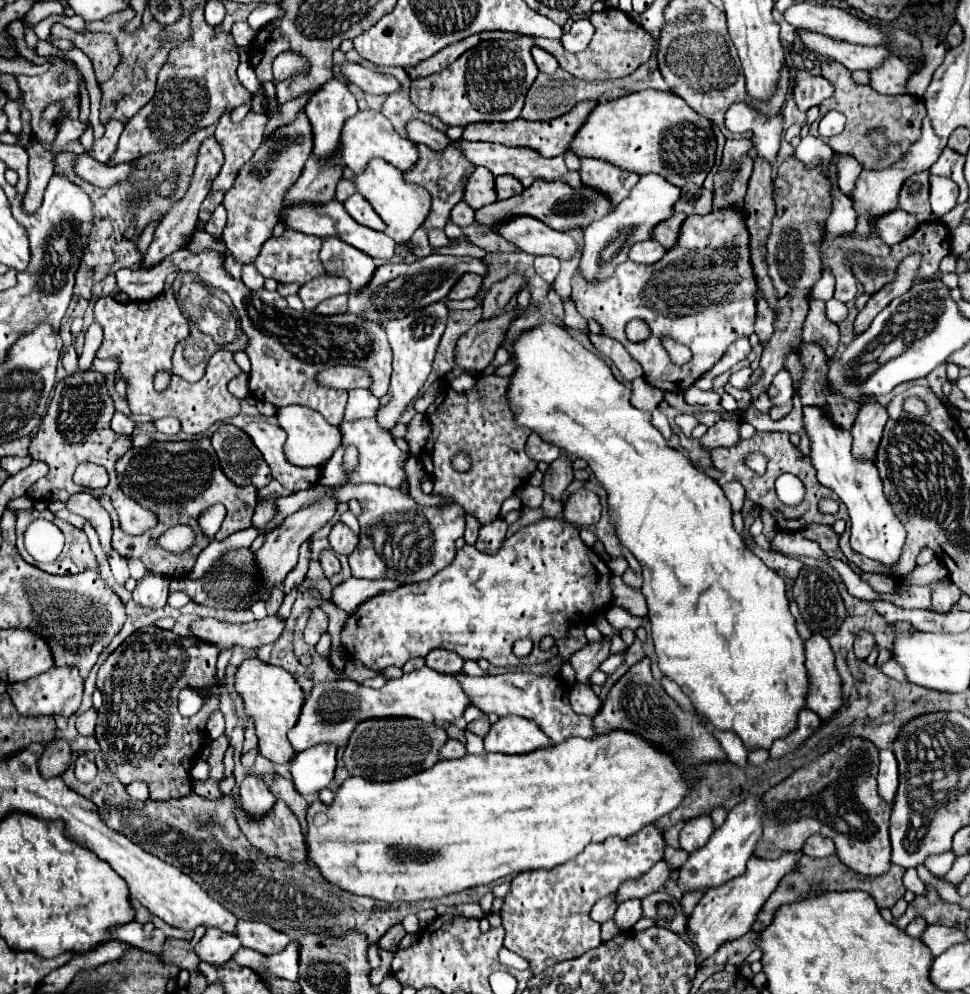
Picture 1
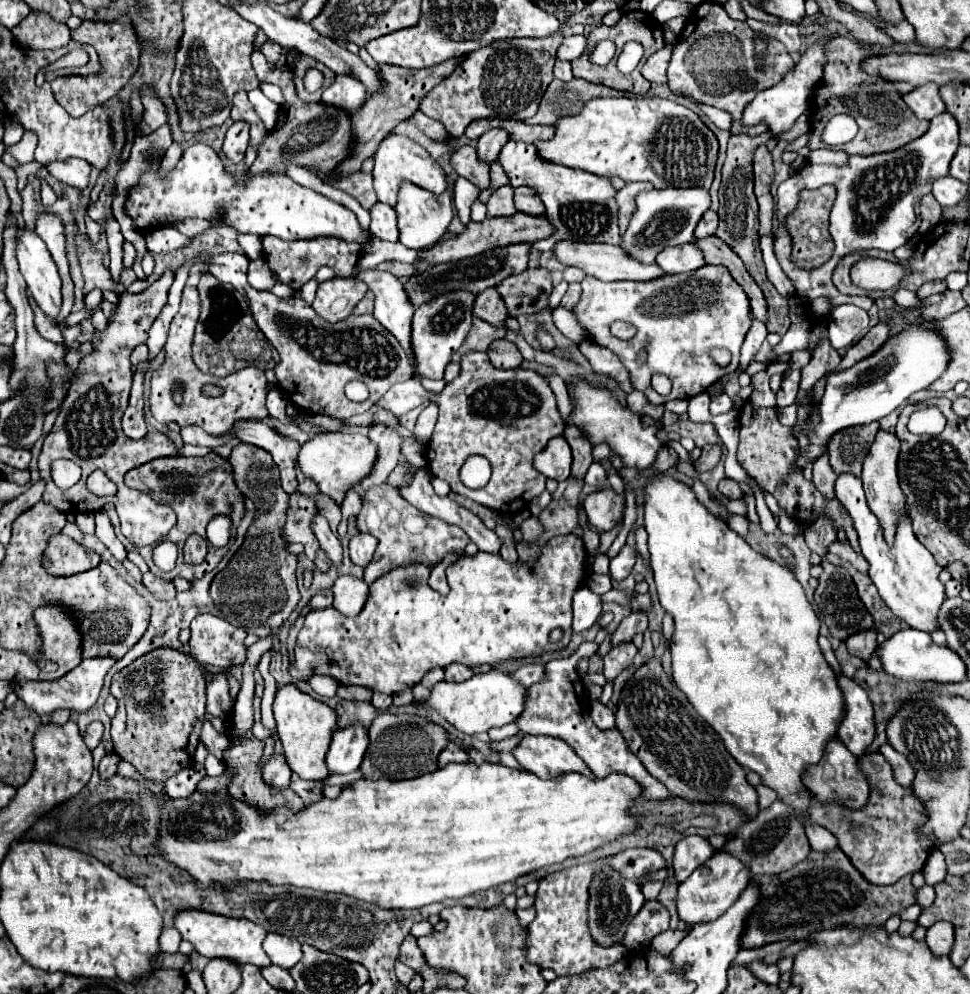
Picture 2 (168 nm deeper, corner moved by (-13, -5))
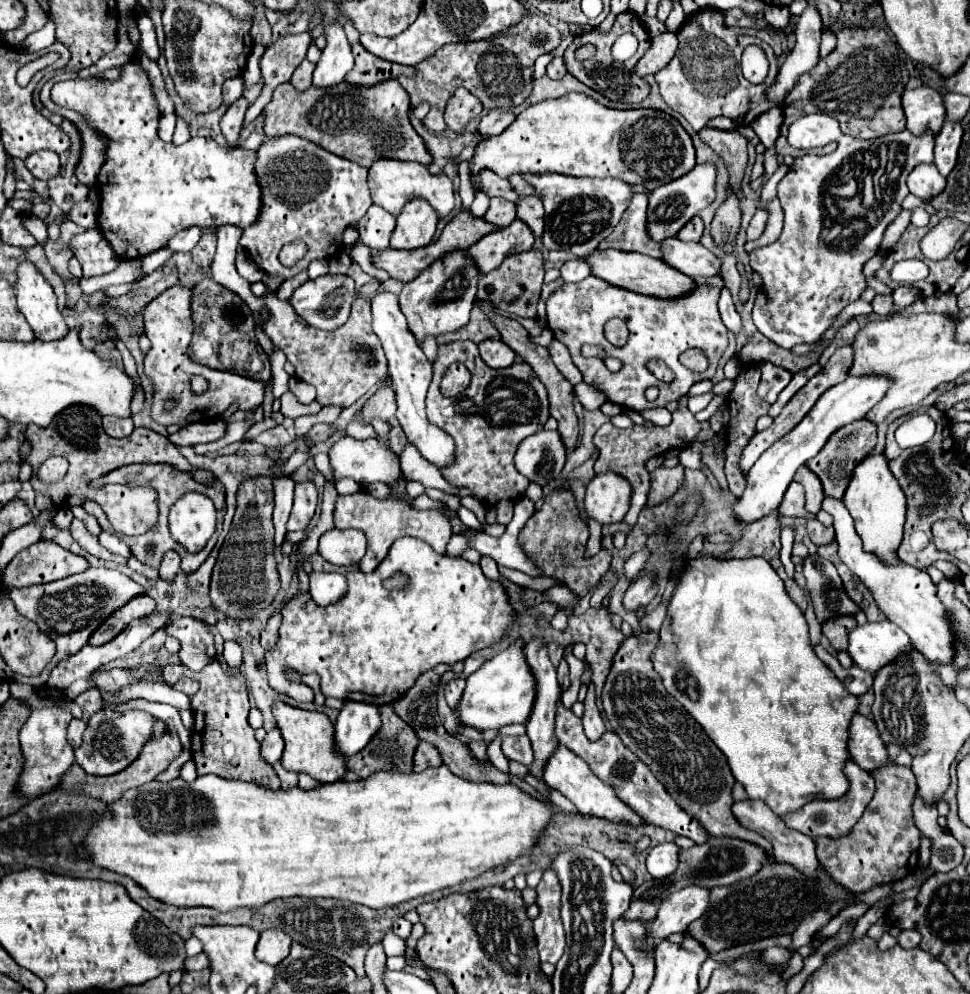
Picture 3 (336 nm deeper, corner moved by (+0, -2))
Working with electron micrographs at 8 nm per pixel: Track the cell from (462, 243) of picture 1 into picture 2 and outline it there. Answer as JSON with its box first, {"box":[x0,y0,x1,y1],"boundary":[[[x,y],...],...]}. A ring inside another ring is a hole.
{"box":[498,140,620,252],"boundary":[[[508,140],[498,156],[500,166],[510,178],[510,184],[516,186],[528,186],[542,198],[546,212],[556,224],[558,232],[546,240],[532,242],[532,250],[548,252],[552,250],[552,244],[558,240],[574,240],[574,242],[606,242],[606,244],[618,244],[620,232],[618,232],[618,218],[616,218],[616,202],[614,202],[614,188],[606,178],[600,178],[596,174],[590,174],[586,170],[568,168],[550,160],[544,160],[534,144],[514,142]]]}

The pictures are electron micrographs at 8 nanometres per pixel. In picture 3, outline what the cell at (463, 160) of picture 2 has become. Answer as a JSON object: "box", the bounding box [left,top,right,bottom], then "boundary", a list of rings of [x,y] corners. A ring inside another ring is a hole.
{"box":[477,171,521,203],"boundary":[[[489,171],[481,173],[481,177],[477,177],[477,179],[481,183],[481,191],[489,193],[489,197],[503,197],[503,199],[509,199],[513,203],[521,201],[521,195],[517,191],[513,191],[513,187],[507,179],[501,179]]]}

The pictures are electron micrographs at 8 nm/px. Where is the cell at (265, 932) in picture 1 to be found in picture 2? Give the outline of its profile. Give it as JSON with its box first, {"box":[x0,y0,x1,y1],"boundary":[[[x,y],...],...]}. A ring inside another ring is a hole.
{"box":[264,934,302,968],"boundary":[[[268,934],[264,938],[264,952],[270,956],[272,964],[278,964],[282,968],[292,968],[302,958],[298,940],[290,940],[288,936],[278,934]]]}

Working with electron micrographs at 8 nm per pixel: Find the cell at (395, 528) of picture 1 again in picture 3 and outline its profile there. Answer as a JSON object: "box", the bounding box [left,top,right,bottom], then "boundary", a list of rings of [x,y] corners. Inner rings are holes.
{"box":[335,489,451,573],"boundary":[[[365,489],[353,493],[353,495],[339,495],[337,503],[335,503],[335,527],[337,529],[345,529],[345,527],[353,527],[365,533],[367,541],[369,541],[369,549],[365,553],[365,557],[359,563],[359,569],[363,573],[371,573],[377,569],[377,565],[387,557],[389,547],[393,545],[395,539],[411,535],[417,537],[425,543],[429,543],[437,553],[445,555],[445,547],[451,539],[451,523],[449,519],[439,513],[439,511],[417,511],[411,505],[403,503],[403,501],[379,501],[373,495],[369,495]]]}

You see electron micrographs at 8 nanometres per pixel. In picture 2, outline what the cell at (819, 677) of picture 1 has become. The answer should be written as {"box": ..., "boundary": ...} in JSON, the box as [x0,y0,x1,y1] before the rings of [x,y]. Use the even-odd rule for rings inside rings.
{"box":[836,674,874,756],"boundary":[[[840,674],[836,676],[838,686],[844,694],[844,716],[838,726],[838,738],[846,744],[846,748],[854,756],[862,756],[864,748],[874,740],[874,712],[872,704],[864,692],[864,688],[858,688],[852,678]]]}

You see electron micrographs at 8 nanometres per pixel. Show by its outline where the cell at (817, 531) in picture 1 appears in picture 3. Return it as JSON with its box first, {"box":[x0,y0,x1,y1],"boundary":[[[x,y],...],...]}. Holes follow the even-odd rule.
{"box":[807,519,833,545],"boundary":[[[809,519],[807,521],[807,531],[809,531],[809,537],[815,545],[829,545],[829,541],[833,541],[833,527],[825,527],[821,525],[817,519]]]}

